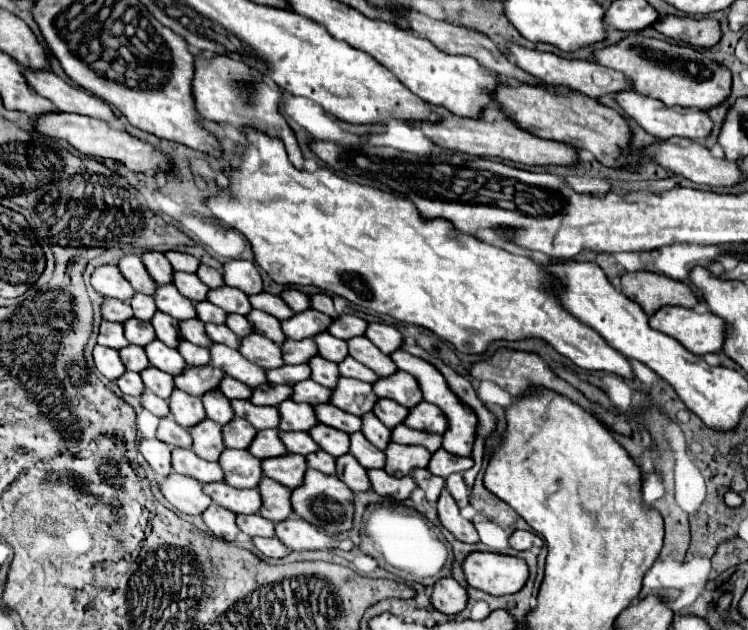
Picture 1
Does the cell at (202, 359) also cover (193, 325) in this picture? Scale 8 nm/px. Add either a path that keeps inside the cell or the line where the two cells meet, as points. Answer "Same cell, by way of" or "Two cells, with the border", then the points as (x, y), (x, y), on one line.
Two cells, with the border (182, 339), (188, 340), (189, 342), (196, 344), (197, 346), (202, 346), (209, 349)

